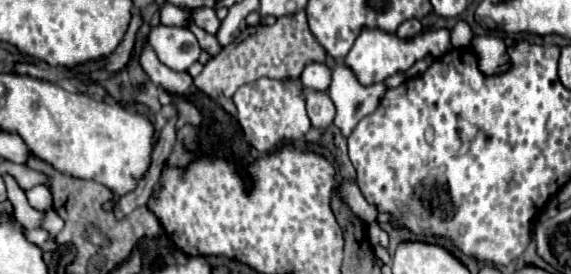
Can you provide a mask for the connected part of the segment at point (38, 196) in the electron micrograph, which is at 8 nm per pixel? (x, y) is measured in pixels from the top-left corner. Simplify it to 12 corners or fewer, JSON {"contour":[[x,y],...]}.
{"contour":[[46,186],[26,190],[36,210],[52,210],[52,192]]}

